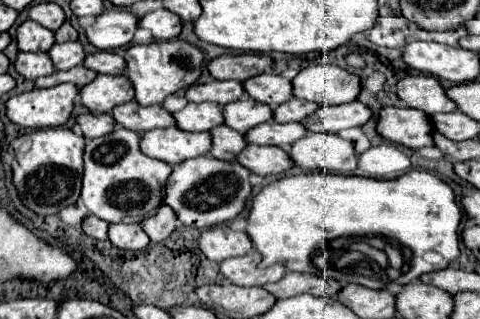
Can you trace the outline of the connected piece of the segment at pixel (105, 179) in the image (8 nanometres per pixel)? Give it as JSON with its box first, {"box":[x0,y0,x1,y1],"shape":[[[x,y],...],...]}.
{"box":[81,127,173,223],"shape":[[[123,127],[105,137],[87,141],[83,161],[81,199],[89,213],[107,223],[123,223],[129,217],[145,219],[155,215],[165,197],[165,181],[173,171],[169,163],[143,155],[139,149],[139,135]]]}

